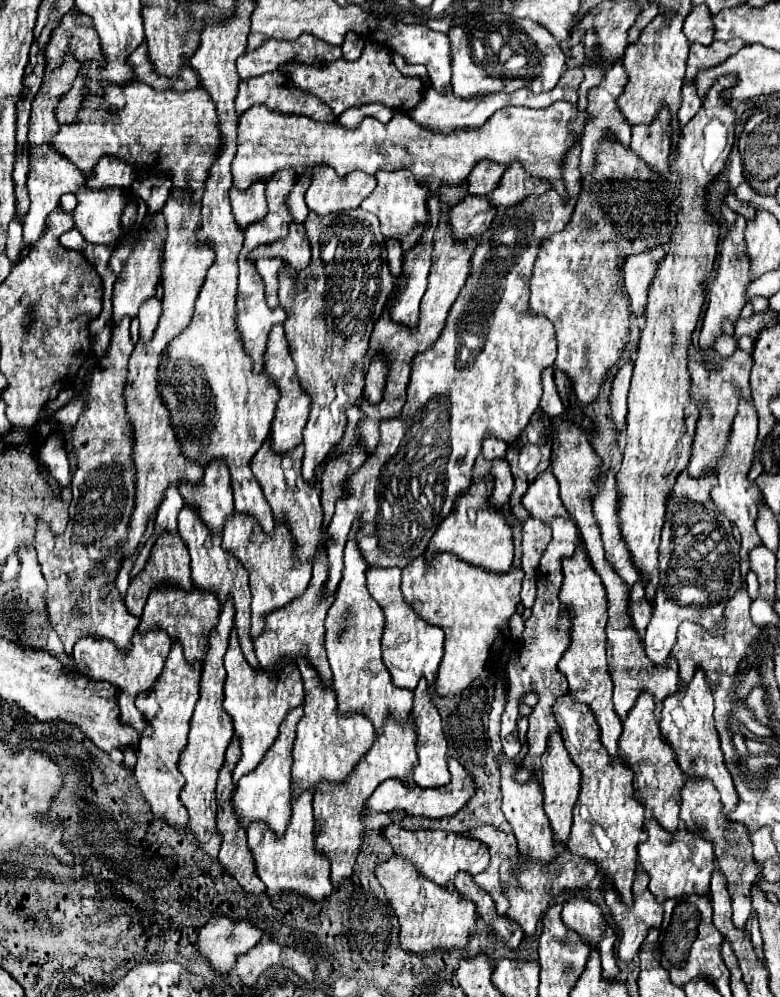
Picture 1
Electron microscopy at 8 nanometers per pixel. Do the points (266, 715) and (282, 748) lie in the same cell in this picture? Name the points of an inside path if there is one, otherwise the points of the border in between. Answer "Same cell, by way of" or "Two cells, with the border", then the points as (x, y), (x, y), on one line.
Two cells, with the border (237, 783), (242, 776), (258, 767), (258, 764), (264, 759), (266, 752), (276, 741), (279, 727), (283, 724), (288, 712), (291, 712), (303, 703)

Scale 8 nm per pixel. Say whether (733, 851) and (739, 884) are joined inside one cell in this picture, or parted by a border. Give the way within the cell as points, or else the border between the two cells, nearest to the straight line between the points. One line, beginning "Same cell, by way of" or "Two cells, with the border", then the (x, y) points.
Same cell, by way of (727, 856)

